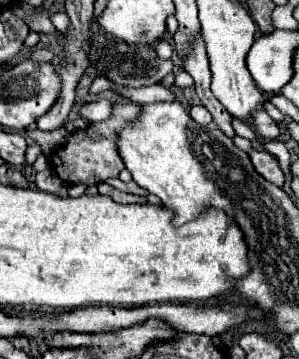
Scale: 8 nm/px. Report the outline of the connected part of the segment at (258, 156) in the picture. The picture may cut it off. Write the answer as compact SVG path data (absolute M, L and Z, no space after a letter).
M253 150L249 156L251 156L251 162L253 162L255 170L257 170L263 178L267 178L269 182L281 186L281 182L283 182L283 172L281 172L279 162L277 162L275 156L271 156L271 154L265 152L265 150L261 150L261 152L259 152L259 150Z

